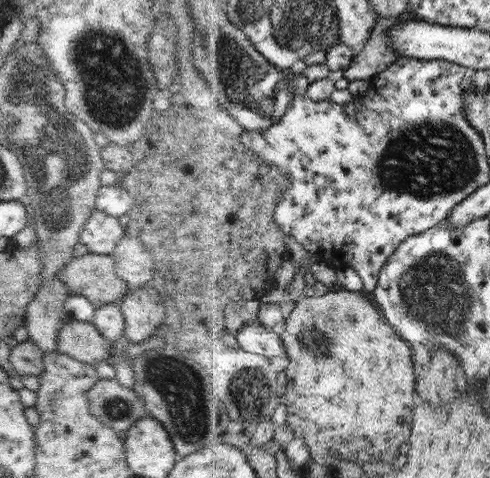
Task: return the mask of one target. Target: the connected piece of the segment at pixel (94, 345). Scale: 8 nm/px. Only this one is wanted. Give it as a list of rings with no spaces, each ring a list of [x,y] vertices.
[[[86,322],[86,326],[74,336],[74,332],[70,332],[72,328],[66,323],[58,333],[58,351],[91,365],[109,360],[114,349],[113,343],[106,339],[100,340],[100,336],[96,334],[99,331],[90,324]]]

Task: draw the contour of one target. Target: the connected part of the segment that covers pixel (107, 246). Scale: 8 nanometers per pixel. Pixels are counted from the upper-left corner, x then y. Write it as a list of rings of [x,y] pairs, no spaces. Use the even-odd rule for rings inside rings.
[[[94,208],[84,225],[80,243],[88,247],[89,253],[113,255],[116,244],[126,236],[126,228],[120,226],[119,218]]]

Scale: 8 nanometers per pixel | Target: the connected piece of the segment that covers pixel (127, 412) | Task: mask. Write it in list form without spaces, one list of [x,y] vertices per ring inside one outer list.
[[[99,378],[87,392],[87,399],[92,416],[117,433],[127,431],[138,420],[150,417],[135,390],[122,386],[115,378]]]

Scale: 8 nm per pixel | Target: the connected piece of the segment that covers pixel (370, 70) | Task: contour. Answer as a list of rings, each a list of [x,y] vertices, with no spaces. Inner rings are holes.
[[[399,17],[379,19],[370,42],[344,71],[349,81],[372,80],[403,57],[403,54],[393,47],[391,41],[391,30],[401,23]]]

